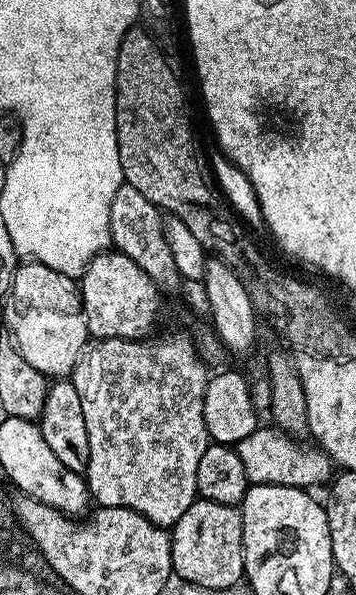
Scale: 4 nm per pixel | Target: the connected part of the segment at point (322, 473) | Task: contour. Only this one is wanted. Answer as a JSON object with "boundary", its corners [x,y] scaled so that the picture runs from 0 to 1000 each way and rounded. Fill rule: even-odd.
{"boundary":[[[728,716],[699,734],[680,736],[657,748],[669,770],[680,773],[680,785],[691,790],[699,815],[767,813],[770,817],[815,817],[817,820],[876,824],[885,822],[885,813],[913,812],[910,815],[919,815],[935,805],[938,782],[933,771],[896,750],[876,743],[826,739],[772,716],[750,718]]]}

